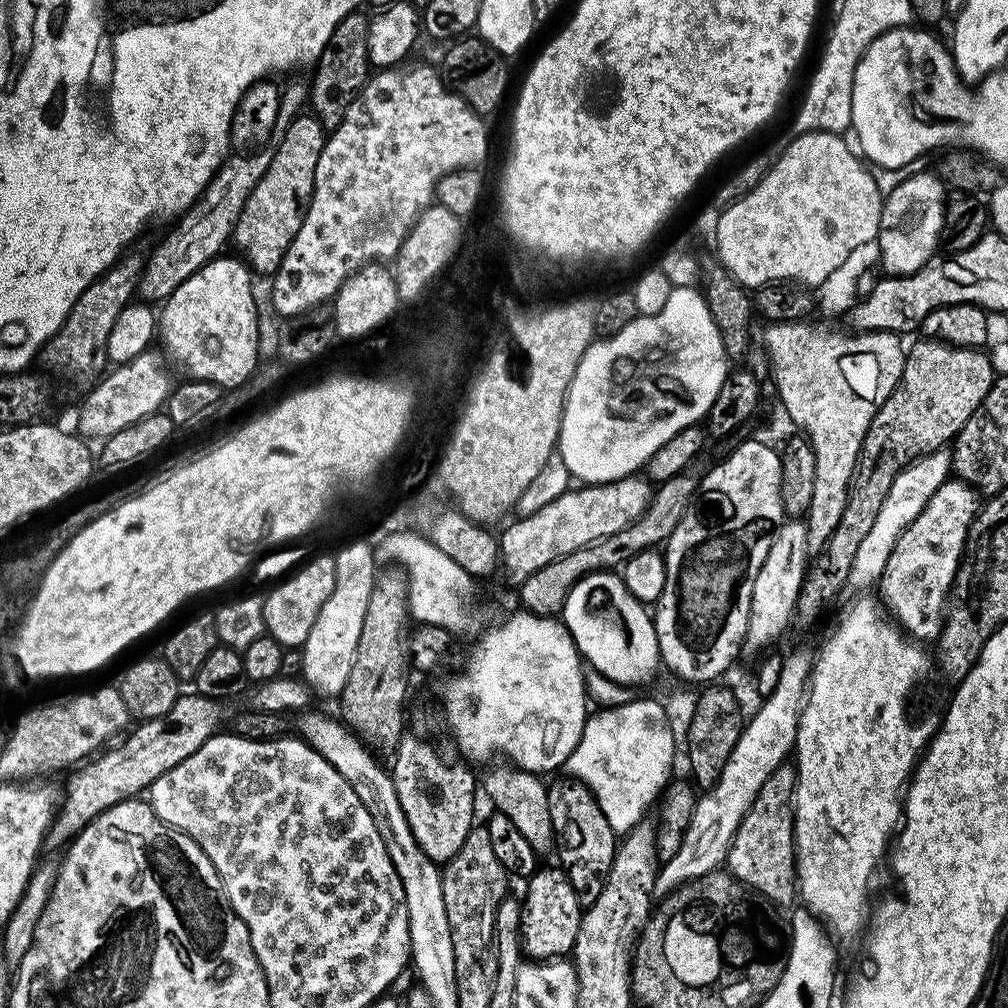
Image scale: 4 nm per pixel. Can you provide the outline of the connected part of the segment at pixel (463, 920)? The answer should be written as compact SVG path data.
M473 826L470 834L466 834L466 842L462 842L462 850L458 850L458 854L454 854L454 858L443 865L440 881L442 898L446 902L446 914L449 916L450 934L454 942L454 958L459 983L464 985L470 983L472 979L491 977L494 972L492 965L494 956L489 951L489 937L494 930L492 918L496 917L498 906L506 899L507 892L504 891L508 888L510 877L504 871L502 862L498 862L498 857L494 855L490 843L490 830L487 826Z

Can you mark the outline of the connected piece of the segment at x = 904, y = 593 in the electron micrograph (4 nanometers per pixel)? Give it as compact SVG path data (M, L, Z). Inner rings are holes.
M950 478L938 486L934 498L926 502L922 514L918 514L918 518L914 518L912 525L898 538L886 562L886 570L880 575L878 593L887 615L911 639L932 642L943 630L946 605L952 583L956 580L956 571L964 558L968 531L981 507L982 500L975 488L962 480Z

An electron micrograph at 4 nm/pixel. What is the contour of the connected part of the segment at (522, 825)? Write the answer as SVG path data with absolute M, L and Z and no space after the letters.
M500 762L497 768L492 768L482 776L482 792L488 795L488 800L495 811L506 814L514 827L530 842L534 854L538 858L552 856L556 850L556 835L554 826L550 822L550 798L548 784L537 773L528 772L525 768L517 768L508 762Z

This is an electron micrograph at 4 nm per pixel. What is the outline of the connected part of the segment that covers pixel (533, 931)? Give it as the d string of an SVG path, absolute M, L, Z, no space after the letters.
M559 866L541 867L527 877L526 884L528 889L522 895L520 906L520 947L523 955L536 962L567 957L578 938L582 915L570 878Z

